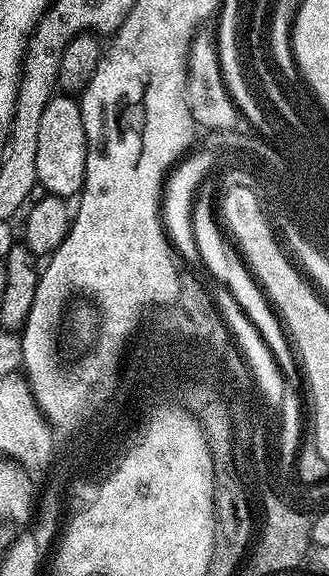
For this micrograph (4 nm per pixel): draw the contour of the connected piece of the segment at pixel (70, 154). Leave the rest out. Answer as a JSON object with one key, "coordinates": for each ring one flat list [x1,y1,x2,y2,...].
{"coordinates":[[53,94,48,100,46,109,42,109,42,117,38,121,36,134,36,161,34,164,35,182,49,195,59,195,68,201,79,196,84,190,86,177,86,157,88,142,86,141,86,125,82,121,80,104,71,95]]}

